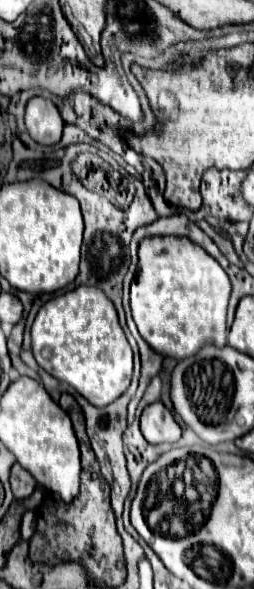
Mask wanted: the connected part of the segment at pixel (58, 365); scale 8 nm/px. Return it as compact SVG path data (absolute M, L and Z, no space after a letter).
M79 286L59 298L51 298L31 326L37 364L53 378L73 386L93 406L107 406L131 384L133 352L119 326L115 306L95 286Z

